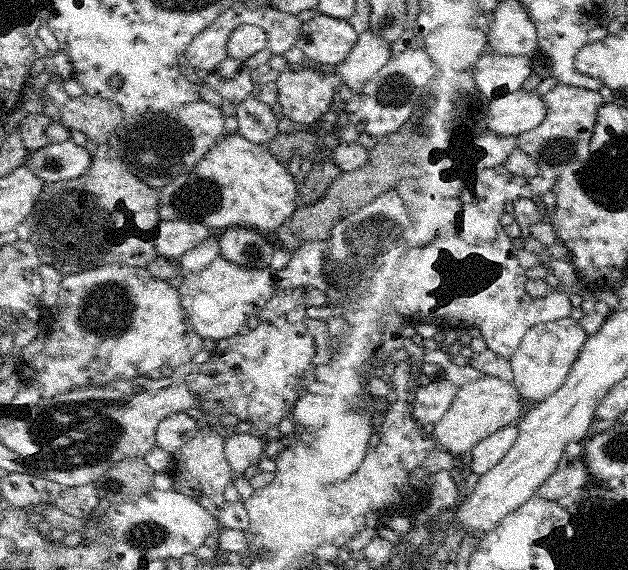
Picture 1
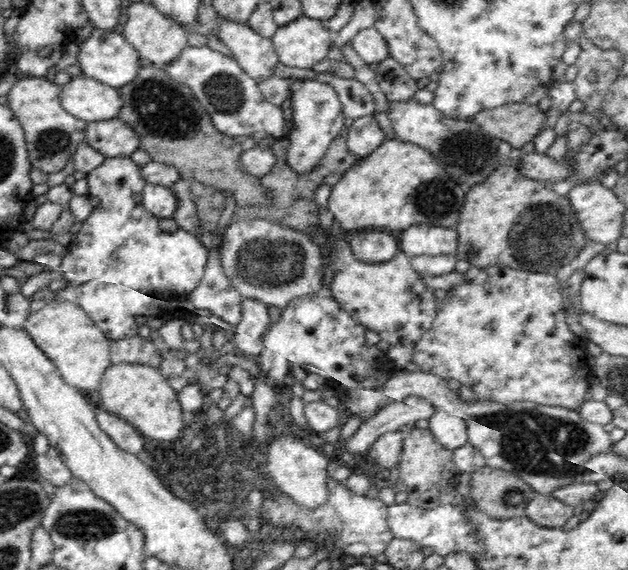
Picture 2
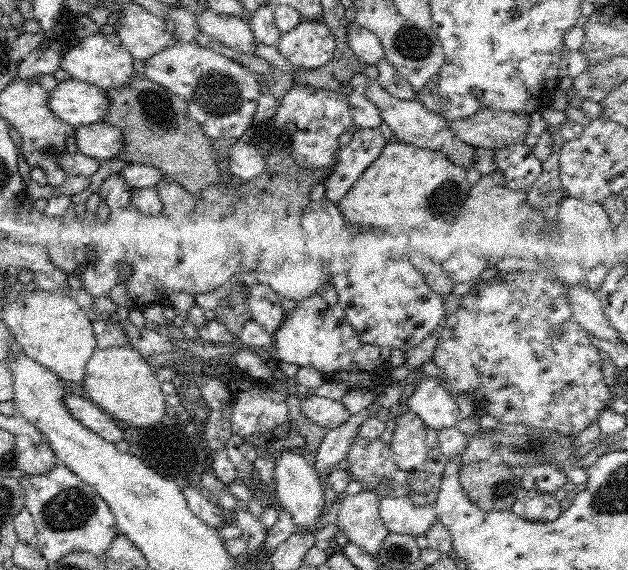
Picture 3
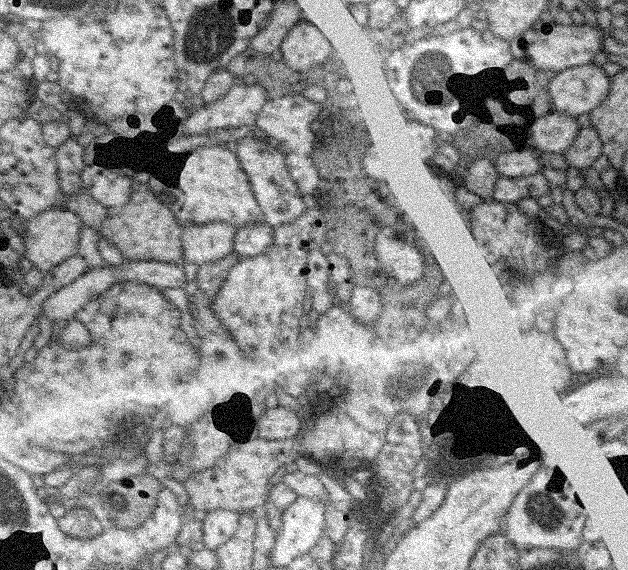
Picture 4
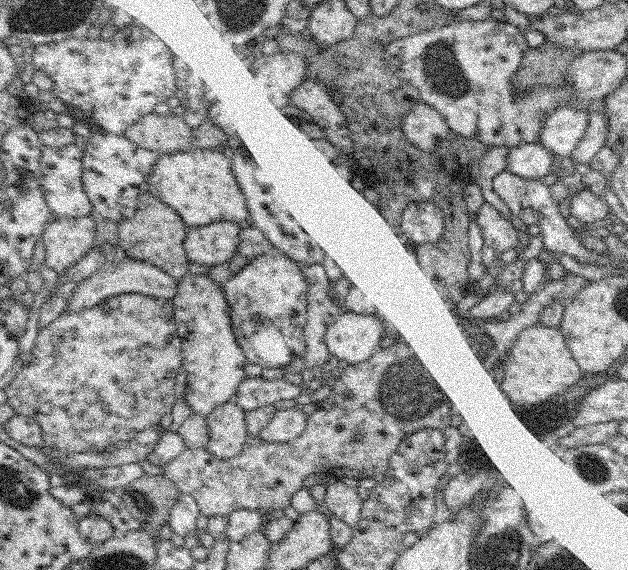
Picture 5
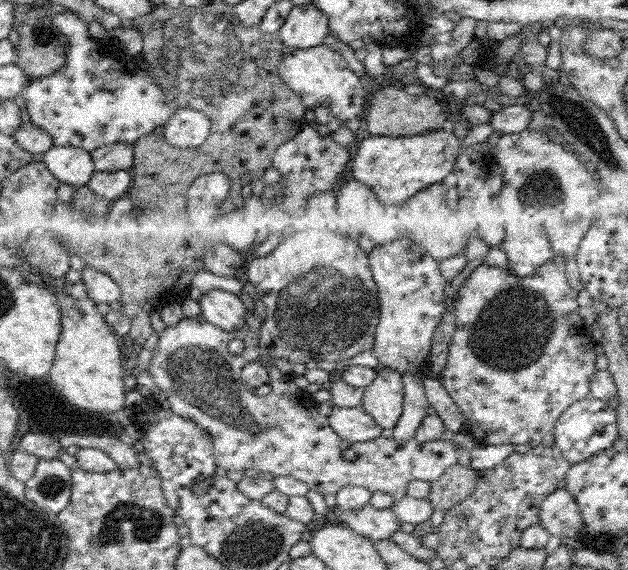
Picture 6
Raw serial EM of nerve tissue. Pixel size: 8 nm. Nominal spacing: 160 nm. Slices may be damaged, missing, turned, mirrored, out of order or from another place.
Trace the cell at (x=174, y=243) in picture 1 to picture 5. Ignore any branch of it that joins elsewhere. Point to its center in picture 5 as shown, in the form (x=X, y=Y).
(x=217, y=243)

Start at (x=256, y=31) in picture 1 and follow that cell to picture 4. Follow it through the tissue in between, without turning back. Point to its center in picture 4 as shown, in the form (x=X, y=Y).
(x=287, y=13)

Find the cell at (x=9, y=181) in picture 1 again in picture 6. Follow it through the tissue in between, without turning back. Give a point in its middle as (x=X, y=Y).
(x=527, y=248)

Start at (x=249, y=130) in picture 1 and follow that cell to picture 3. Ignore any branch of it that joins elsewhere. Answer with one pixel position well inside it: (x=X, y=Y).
(x=366, y=146)

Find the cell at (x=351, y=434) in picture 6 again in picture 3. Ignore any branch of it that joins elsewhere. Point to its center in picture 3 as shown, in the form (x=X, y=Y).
(x=328, y=414)

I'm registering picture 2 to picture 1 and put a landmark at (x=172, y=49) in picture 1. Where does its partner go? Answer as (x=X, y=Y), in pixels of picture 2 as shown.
(x=456, y=58)

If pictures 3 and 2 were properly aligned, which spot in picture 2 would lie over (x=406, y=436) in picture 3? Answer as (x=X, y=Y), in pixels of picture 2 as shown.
(x=413, y=442)

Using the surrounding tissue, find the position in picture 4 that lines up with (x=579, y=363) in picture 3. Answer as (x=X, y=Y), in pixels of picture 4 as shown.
(x=49, y=370)

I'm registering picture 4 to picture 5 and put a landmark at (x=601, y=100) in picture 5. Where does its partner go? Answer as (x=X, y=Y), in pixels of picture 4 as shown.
(x=603, y=107)

